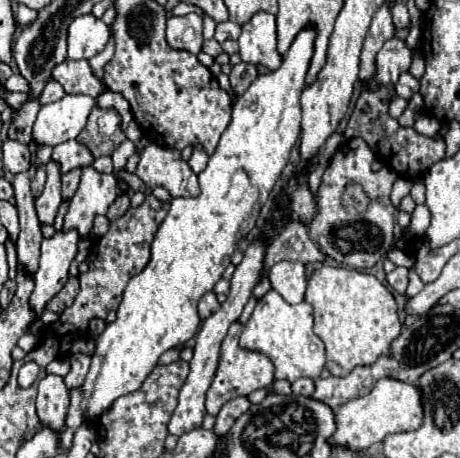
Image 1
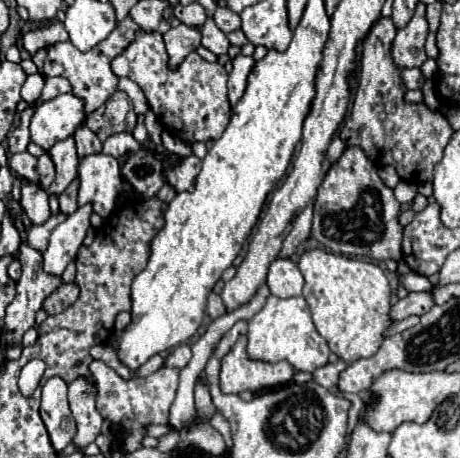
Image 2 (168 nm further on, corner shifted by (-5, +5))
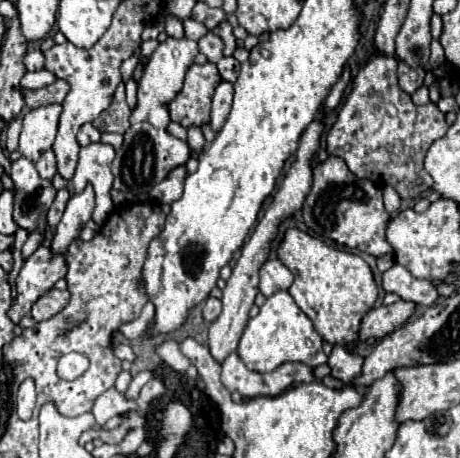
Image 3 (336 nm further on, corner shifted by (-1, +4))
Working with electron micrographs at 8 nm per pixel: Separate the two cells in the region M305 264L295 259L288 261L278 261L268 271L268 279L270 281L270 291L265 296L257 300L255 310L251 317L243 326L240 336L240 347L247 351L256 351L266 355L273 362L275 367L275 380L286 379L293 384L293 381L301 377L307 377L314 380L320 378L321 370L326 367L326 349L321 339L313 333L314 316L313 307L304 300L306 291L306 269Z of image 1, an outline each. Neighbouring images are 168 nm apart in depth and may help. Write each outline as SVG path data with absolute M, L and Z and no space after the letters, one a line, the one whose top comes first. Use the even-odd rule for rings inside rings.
M295 259L278 261L268 271L270 288L277 291L290 305L301 303L307 287L305 268L305 264Z
M270 288L265 296L257 300L255 310L243 326L240 347L266 355L275 367L275 380L293 381L301 377L314 380L320 378L321 370L326 367L326 349L321 339L313 333L313 307L307 301L290 305Z

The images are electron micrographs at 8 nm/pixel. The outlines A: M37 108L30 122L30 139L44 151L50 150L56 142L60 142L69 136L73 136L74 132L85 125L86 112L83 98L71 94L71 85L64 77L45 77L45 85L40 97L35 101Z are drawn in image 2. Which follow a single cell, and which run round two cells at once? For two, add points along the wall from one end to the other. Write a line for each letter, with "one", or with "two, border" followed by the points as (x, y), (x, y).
A: two, border (70, 92), (60, 93), (56, 97), (43, 101), (37, 106)

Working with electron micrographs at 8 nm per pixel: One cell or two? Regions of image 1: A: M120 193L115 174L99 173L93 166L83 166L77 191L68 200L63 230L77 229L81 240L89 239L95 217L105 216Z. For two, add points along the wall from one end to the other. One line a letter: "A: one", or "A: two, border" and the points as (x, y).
A: one

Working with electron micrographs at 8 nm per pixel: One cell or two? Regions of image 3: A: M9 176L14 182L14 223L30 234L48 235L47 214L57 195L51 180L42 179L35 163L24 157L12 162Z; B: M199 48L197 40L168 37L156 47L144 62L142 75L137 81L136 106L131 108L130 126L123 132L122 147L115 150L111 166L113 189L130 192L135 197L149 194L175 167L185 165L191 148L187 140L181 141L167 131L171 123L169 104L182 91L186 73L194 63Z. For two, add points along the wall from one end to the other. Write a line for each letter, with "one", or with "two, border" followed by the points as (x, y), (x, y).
A: one
B: one

